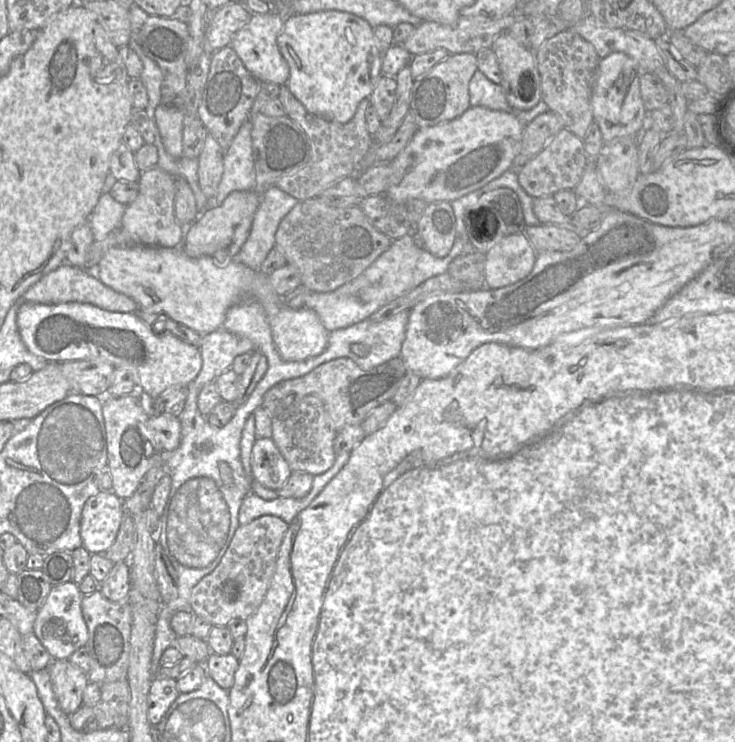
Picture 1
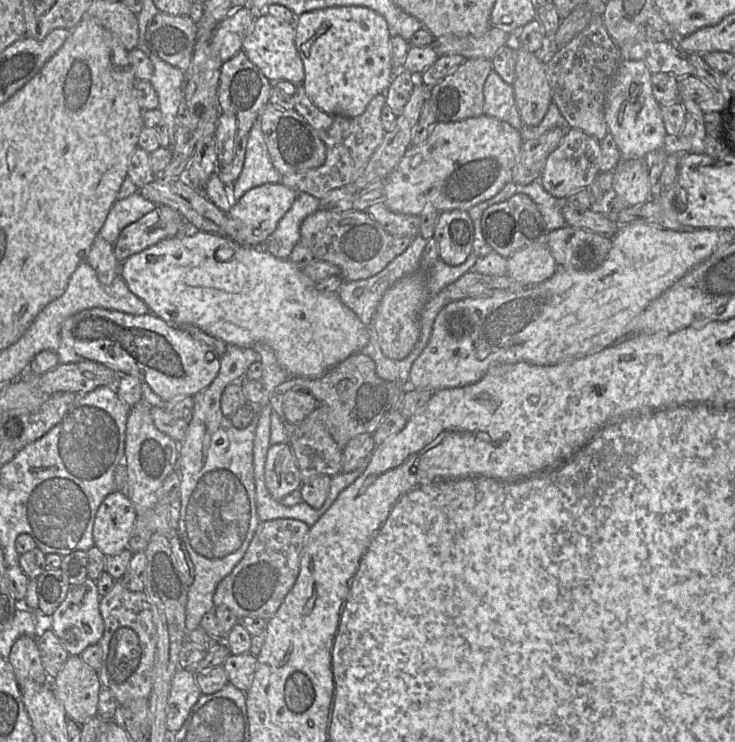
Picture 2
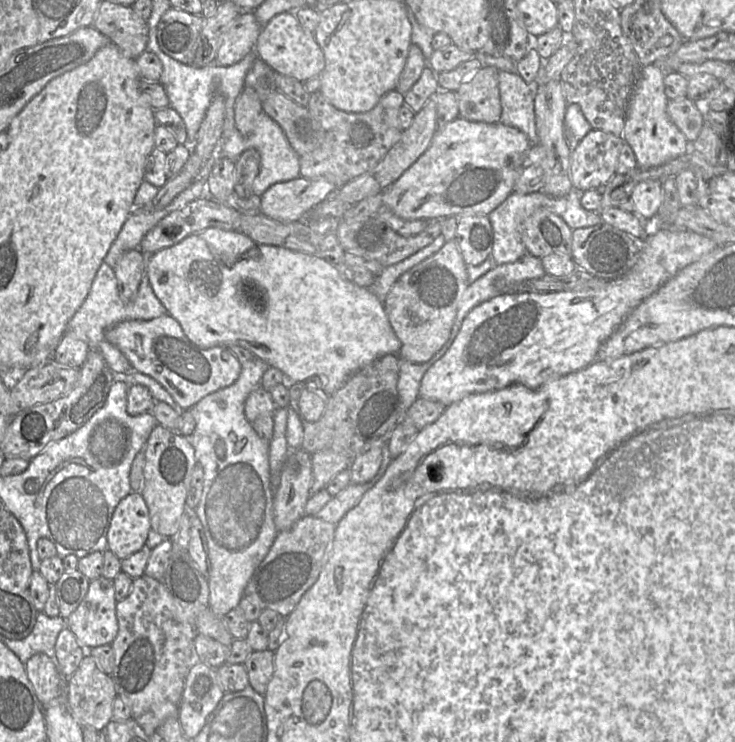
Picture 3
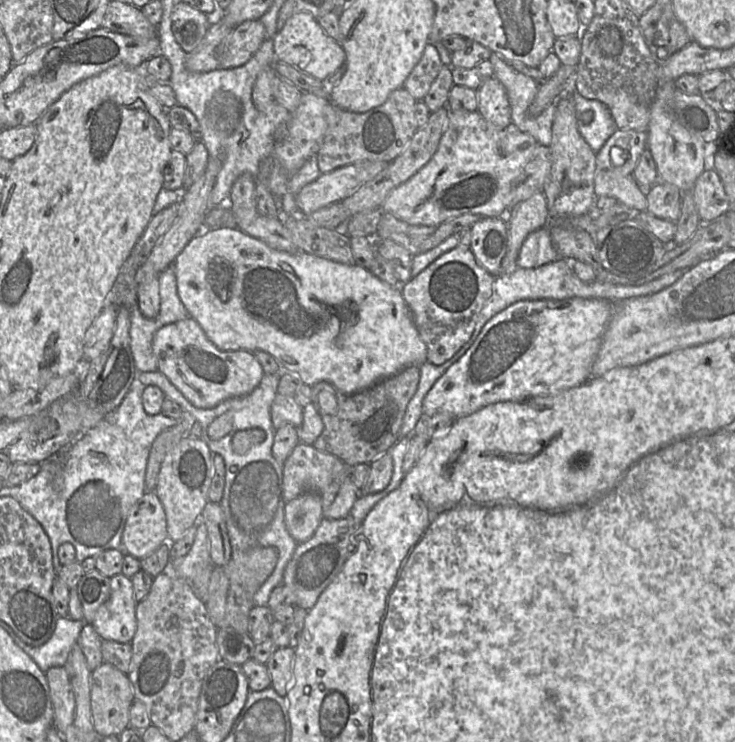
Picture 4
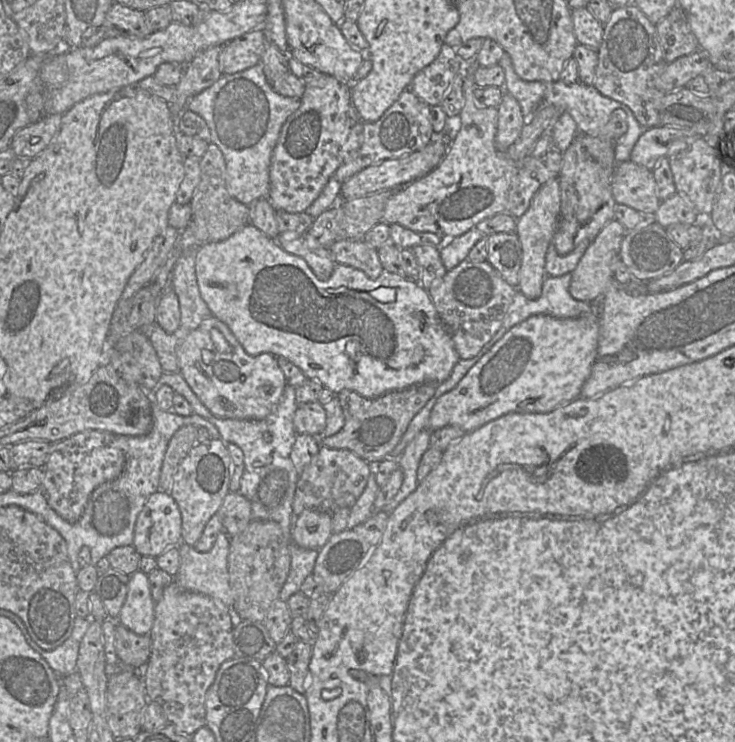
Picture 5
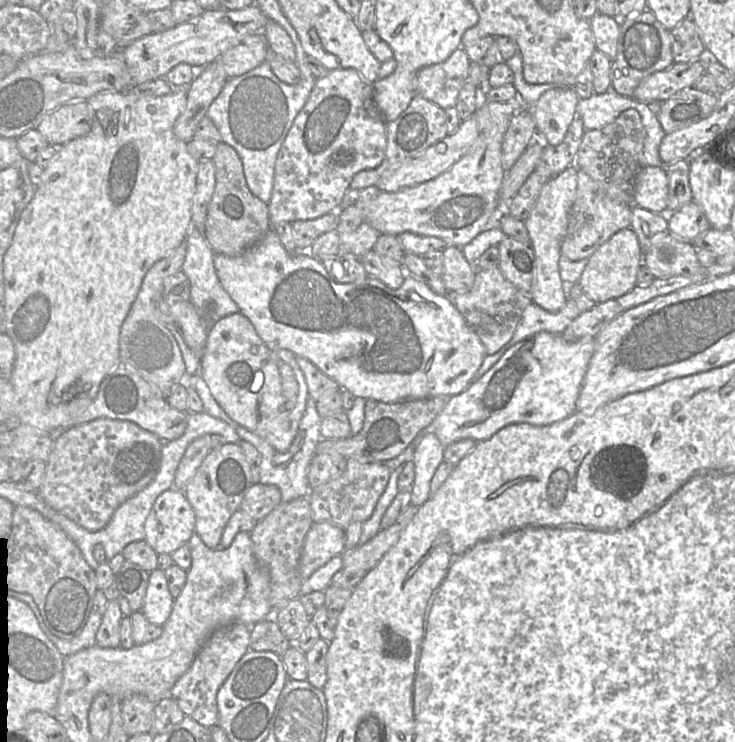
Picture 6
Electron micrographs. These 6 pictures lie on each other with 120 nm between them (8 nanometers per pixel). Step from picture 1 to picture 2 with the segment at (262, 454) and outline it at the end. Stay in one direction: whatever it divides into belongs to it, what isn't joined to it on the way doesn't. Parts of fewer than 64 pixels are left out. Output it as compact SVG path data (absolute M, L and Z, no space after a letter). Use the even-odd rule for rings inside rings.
M288 443L271 444L265 462L265 484L279 502L303 483L301 473Z

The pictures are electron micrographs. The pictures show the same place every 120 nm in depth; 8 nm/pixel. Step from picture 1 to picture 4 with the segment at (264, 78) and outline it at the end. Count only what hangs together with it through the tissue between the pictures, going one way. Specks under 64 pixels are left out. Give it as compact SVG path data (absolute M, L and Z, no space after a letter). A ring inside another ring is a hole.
M298 12L289 17L272 41L277 61L287 63L324 82L326 80L329 88L341 78L346 60L345 51L336 39L325 33L318 20L309 12Z

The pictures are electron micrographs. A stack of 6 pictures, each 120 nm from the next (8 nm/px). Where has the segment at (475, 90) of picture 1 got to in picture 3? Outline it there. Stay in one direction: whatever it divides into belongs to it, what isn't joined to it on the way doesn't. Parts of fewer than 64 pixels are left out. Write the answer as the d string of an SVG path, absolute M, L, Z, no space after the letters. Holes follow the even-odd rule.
M498 72L501 122L521 130L532 145L540 143L536 130L534 99L537 85L527 83L517 73Z

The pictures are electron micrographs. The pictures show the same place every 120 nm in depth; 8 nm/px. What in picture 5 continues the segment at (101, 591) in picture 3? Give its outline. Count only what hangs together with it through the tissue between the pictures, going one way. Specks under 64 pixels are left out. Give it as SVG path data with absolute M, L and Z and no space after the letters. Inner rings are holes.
M137 571L129 577L127 596L116 621L138 635L149 635L155 603L147 574Z

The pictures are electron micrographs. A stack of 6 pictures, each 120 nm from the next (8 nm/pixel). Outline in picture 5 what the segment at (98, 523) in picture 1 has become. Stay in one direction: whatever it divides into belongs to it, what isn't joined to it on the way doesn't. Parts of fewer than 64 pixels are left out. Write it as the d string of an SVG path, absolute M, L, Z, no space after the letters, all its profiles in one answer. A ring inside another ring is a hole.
M165 491L153 493L137 517L132 546L141 556L157 558L182 540L179 506Z

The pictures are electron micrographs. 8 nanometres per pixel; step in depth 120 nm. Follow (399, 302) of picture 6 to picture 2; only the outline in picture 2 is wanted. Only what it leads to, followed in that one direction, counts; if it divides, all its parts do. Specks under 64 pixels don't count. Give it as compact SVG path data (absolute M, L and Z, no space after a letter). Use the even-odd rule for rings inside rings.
M190 231L161 240L145 250L136 253L121 262L120 278L129 290L145 302L151 314L162 318L171 326L193 326L202 332L217 338L227 345L252 348L257 343L268 345L276 354L278 361L291 377L319 377L352 354L360 352L369 341L368 326L364 325L356 314L345 306L335 293L323 292L316 288L315 282L307 277L298 266L288 259L279 259L260 247L238 244L230 237L203 231Z

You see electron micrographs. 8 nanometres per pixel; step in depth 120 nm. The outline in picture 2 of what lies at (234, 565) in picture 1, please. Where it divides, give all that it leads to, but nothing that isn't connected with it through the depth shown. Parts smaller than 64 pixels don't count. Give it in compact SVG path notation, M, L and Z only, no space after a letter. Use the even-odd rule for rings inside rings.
M296 519L260 522L244 557L217 585L213 596L215 608L226 608L239 619L272 618L296 582L309 531L308 524Z

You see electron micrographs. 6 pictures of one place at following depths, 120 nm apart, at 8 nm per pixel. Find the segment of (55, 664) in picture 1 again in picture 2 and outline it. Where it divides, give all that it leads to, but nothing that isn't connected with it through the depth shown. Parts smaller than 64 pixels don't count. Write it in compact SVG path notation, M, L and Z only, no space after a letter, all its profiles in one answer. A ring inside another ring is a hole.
M70 656L51 682L52 692L69 719L82 725L98 715L99 692L103 686L98 672L86 665L80 656Z

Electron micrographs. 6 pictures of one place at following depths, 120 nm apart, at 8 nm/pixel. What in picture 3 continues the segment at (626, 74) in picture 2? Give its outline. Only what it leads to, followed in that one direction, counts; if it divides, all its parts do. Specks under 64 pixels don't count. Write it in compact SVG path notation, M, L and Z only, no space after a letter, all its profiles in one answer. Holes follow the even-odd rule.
M660 65L642 67L627 104L621 137L633 150L638 167L641 168L661 166L691 151L691 143L668 116L669 99L665 94L664 77L665 71Z

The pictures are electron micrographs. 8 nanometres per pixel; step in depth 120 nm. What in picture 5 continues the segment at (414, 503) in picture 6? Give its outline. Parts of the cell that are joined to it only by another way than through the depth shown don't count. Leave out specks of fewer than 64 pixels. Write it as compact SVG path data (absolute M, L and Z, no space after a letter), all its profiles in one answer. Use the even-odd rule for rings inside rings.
M429 430L419 432L399 457L399 464L403 473L403 483L396 496L384 511L389 513L416 490L419 484L417 471L422 456L430 447L430 434Z

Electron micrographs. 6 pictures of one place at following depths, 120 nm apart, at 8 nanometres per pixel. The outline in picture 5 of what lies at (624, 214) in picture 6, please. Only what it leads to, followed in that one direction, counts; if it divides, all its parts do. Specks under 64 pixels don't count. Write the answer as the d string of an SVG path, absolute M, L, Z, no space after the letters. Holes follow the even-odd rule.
M579 132L562 153L561 170L557 177L561 208L553 244L561 255L570 253L584 240L589 241L589 246L601 229L614 219L614 207L617 204L611 191L613 172L601 166L585 151L580 142L581 135L585 134Z

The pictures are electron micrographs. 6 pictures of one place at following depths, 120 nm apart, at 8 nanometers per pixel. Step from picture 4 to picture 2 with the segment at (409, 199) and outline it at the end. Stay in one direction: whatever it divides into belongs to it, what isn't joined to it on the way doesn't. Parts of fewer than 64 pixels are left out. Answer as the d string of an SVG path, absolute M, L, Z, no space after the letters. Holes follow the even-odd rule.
M482 114L455 122L437 122L426 140L411 145L384 182L384 203L394 212L420 215L426 211L468 210L493 198L512 181L512 169L523 143L521 132L509 123Z

